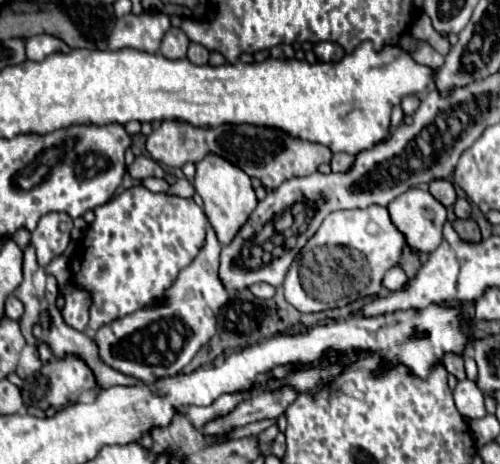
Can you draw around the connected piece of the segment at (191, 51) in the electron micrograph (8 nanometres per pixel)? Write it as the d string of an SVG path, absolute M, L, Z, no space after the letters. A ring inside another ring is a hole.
M192 42L188 48L188 60L196 62L196 64L206 64L208 62L208 50L204 46Z

